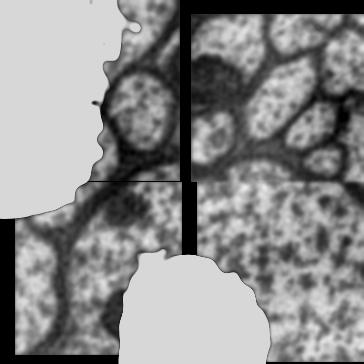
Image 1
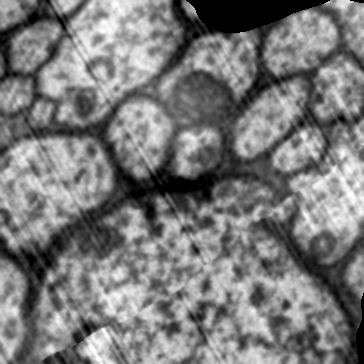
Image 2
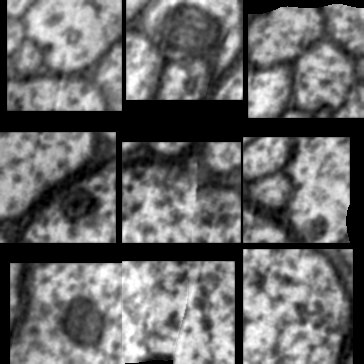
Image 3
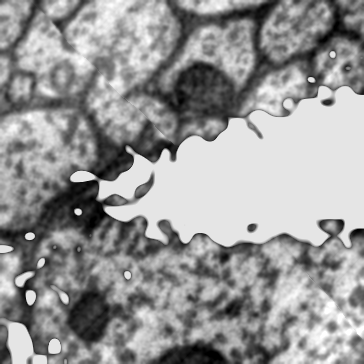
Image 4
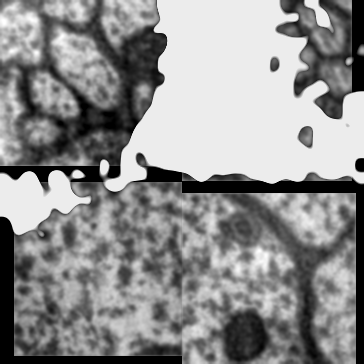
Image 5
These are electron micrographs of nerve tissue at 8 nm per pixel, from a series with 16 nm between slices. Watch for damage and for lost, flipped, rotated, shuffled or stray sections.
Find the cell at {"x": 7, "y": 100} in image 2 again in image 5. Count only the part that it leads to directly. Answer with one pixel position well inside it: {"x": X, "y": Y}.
{"x": 338, "y": 78}

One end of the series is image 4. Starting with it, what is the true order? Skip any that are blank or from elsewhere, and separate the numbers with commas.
4, 2, 1, 5, 3

